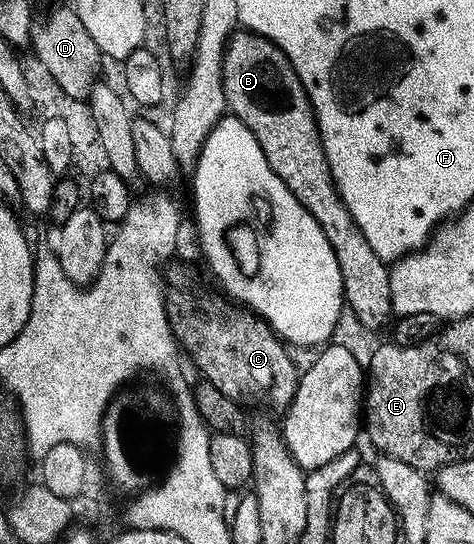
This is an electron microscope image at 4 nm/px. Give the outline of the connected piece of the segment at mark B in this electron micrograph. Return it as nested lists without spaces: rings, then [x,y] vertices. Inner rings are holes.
[[[238,31],[230,38],[222,60],[222,82],[226,108],[260,143],[268,167],[296,195],[296,199],[320,223],[320,231],[328,239],[336,255],[336,263],[342,276],[342,295],[348,309],[366,329],[378,329],[386,320],[391,320],[392,291],[390,290],[390,269],[368,247],[368,239],[356,227],[352,215],[340,199],[338,189],[330,174],[330,164],[326,161],[322,137],[318,133],[318,120],[310,108],[310,99],[297,77],[287,75],[281,81],[276,73],[281,65],[287,64],[286,55],[256,33]]]

